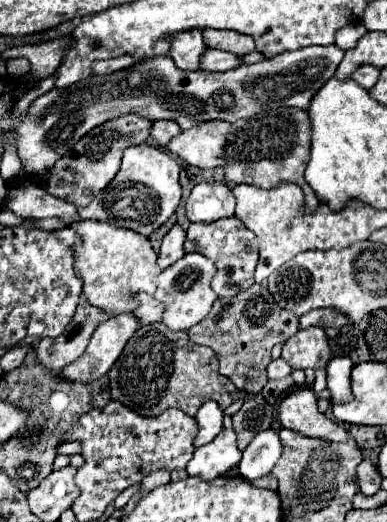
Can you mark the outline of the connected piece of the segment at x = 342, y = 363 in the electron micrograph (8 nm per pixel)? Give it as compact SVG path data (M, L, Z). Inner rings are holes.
M334 357L326 371L328 371L328 391L332 403L348 403L352 401L352 389L350 389L350 371L354 363L350 357Z

